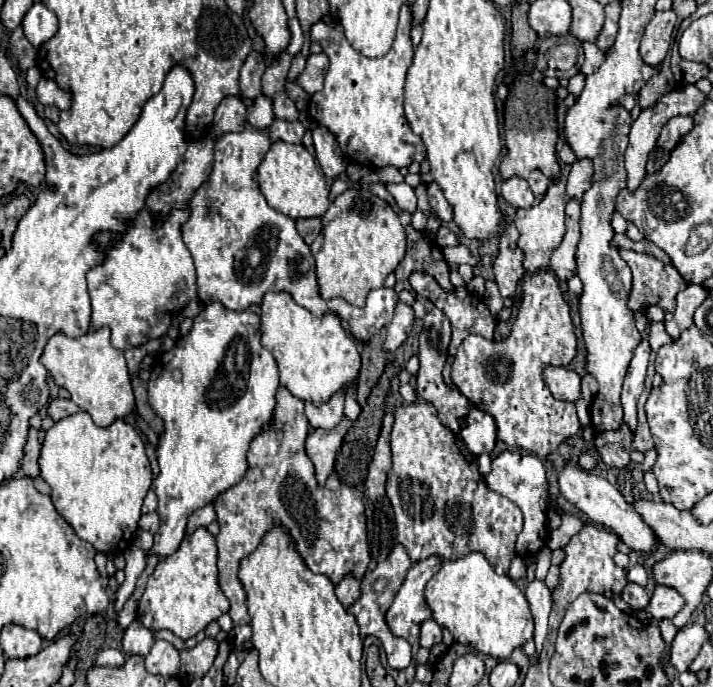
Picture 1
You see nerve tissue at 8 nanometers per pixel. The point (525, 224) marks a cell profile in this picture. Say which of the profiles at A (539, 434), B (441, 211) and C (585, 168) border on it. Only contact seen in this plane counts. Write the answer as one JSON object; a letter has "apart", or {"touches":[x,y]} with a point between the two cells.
{"A":{"touches":[537,271]},"B":"apart","C":{"touches":[565,188]}}

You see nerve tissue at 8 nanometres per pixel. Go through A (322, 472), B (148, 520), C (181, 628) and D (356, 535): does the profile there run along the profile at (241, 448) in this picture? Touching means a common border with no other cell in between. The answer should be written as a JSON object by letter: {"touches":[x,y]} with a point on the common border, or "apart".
{"A":"apart","B":{"touches":[159,522]},"C":{"touches":[175,550]},"D":{"touches":[249,446]}}

